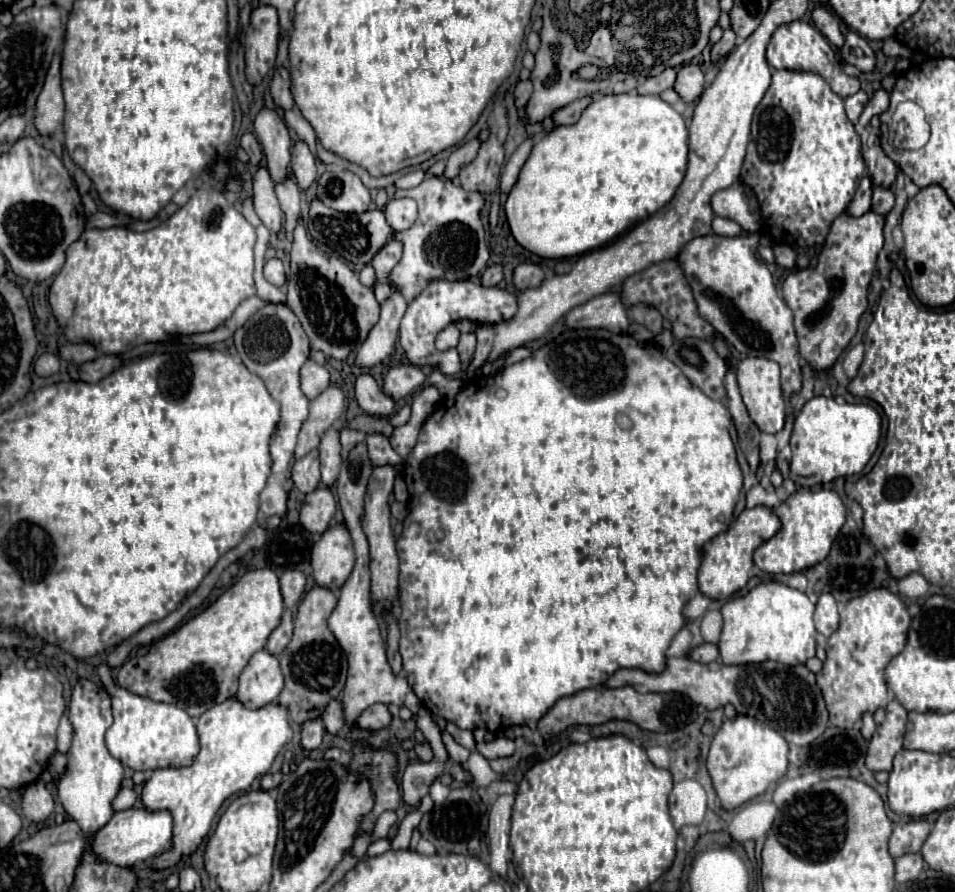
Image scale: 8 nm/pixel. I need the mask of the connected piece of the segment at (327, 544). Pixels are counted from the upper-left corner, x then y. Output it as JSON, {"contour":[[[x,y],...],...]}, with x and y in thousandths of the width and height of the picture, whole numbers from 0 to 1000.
{"contour":[[[349,587],[336,603],[328,610],[326,635],[328,648],[338,659],[355,661],[370,639],[372,619],[370,605],[361,587]]]}

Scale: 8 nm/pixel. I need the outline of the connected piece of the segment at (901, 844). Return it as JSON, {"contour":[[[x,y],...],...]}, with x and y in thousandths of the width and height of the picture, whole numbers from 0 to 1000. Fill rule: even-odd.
{"contour":[[[954,919],[948,924],[937,924],[931,942],[931,957],[935,962],[941,962],[950,955],[962,955],[973,933],[975,924],[971,919]]]}

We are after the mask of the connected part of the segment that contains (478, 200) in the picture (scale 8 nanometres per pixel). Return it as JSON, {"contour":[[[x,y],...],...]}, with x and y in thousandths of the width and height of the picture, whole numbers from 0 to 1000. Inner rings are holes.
{"contour":[[[447,197],[437,211],[416,213],[414,220],[428,220],[439,231],[435,251],[424,260],[412,260],[412,267],[422,274],[422,284],[418,296],[407,307],[407,316],[414,318],[426,339],[432,336],[451,314],[489,314],[510,300],[512,278],[508,274],[504,249],[508,222],[502,215],[489,215],[466,197]]]}

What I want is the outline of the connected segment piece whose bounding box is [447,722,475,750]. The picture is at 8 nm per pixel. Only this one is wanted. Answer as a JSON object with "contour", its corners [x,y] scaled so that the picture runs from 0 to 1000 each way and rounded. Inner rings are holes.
{"contour":[[[468,809],[468,821],[476,827],[476,832],[487,836],[489,841],[497,841],[497,827],[493,818],[481,818],[474,809]]]}

